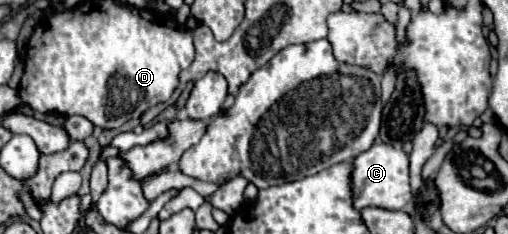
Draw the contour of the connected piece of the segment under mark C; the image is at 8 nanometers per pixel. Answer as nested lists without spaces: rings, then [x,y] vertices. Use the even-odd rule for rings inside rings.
[[[372,144],[370,150],[358,154],[352,160],[352,198],[354,208],[362,210],[366,206],[378,206],[386,210],[402,210],[410,202],[410,182],[408,182],[408,156],[402,148],[390,144]]]

